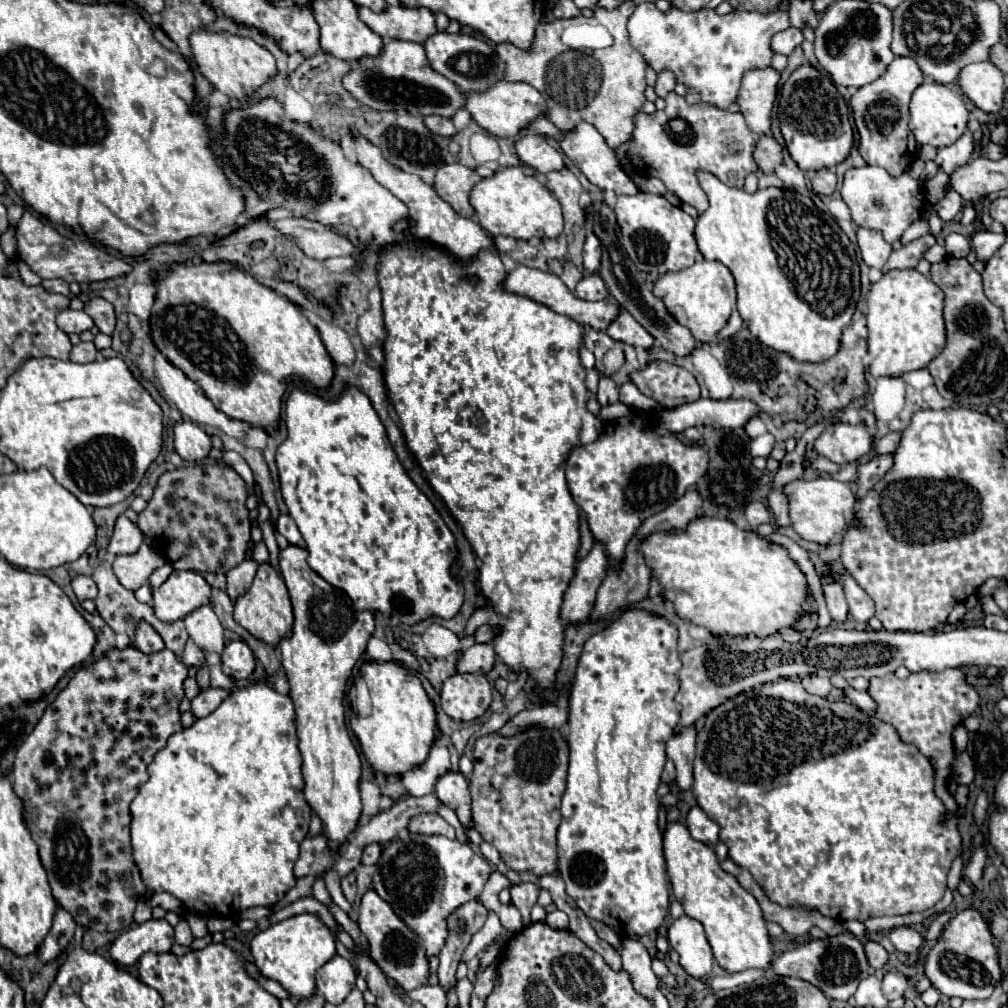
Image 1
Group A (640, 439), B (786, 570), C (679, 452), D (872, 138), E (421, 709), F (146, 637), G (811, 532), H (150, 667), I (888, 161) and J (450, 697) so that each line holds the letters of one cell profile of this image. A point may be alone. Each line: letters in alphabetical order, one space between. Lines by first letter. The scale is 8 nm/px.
A C
B
D I
E
F
G
H
J

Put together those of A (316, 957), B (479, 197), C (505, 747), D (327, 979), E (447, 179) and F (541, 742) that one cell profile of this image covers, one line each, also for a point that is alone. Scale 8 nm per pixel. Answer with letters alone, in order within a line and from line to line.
A
B
C F
D
E

